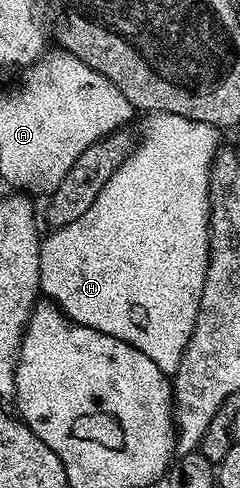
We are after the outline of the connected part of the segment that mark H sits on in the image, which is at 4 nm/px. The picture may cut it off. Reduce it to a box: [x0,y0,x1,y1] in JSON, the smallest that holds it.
[40,112,221,374]

